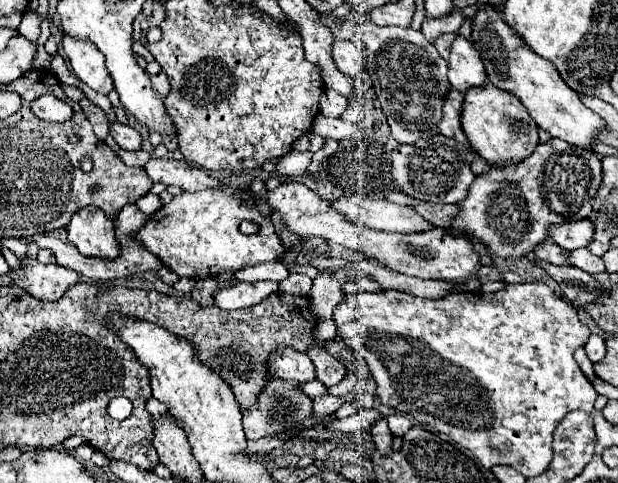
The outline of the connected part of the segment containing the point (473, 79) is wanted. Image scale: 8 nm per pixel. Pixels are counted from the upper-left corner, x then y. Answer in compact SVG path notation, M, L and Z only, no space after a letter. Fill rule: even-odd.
M457 34L451 44L449 56L449 84L459 92L469 90L471 86L481 86L487 80L483 62L475 44L469 38Z

